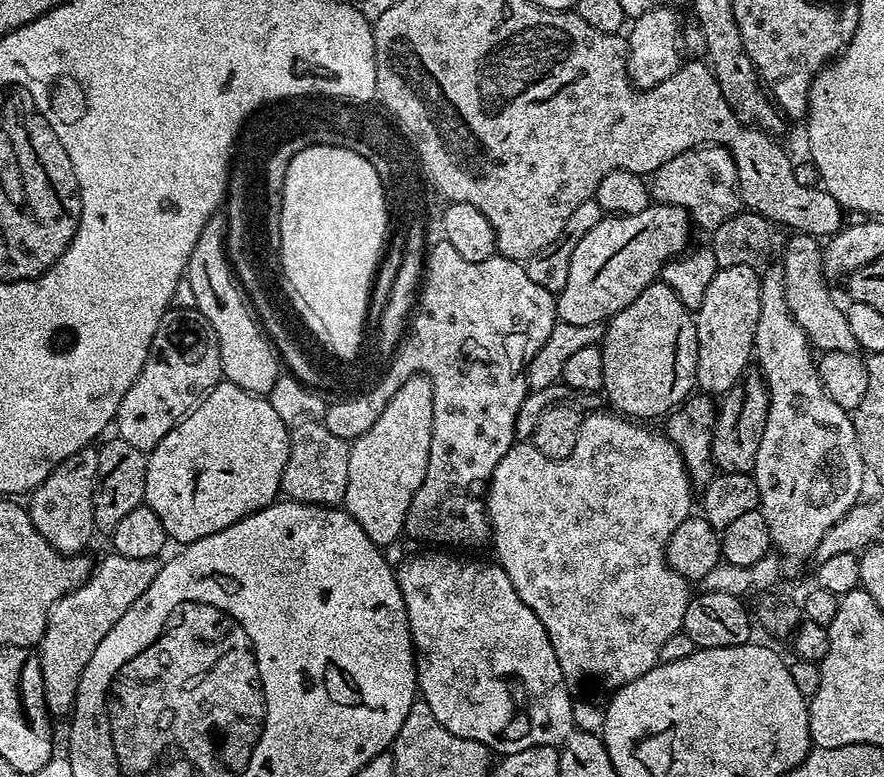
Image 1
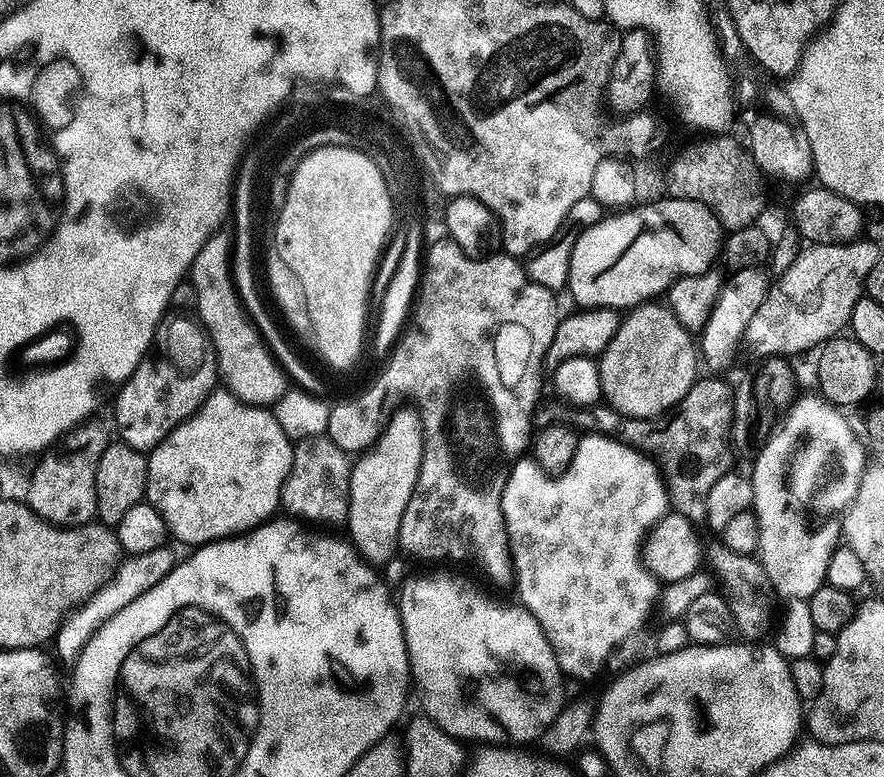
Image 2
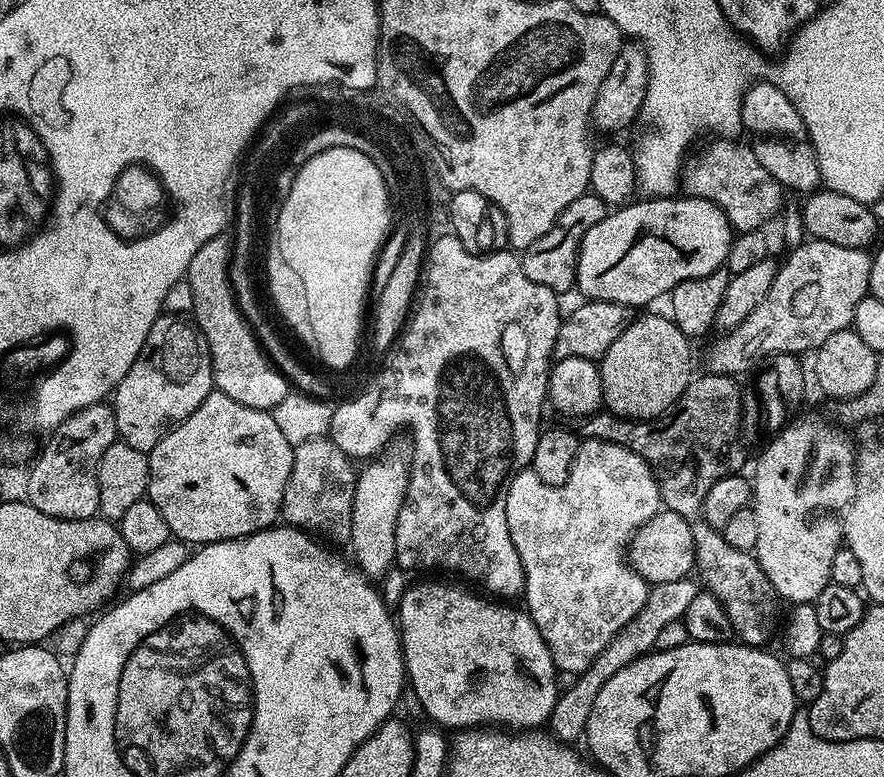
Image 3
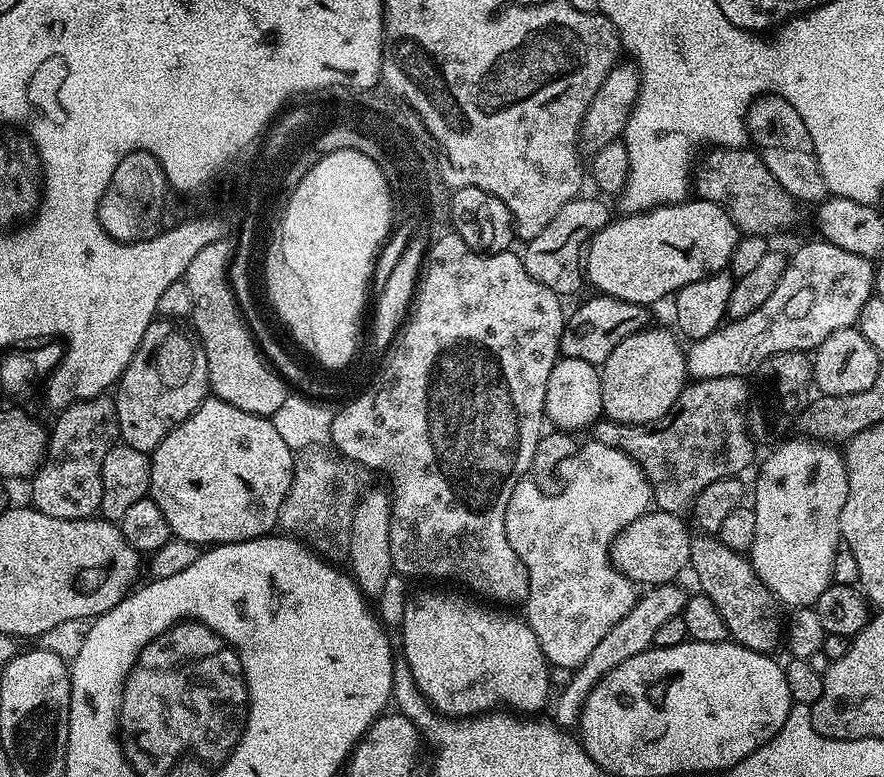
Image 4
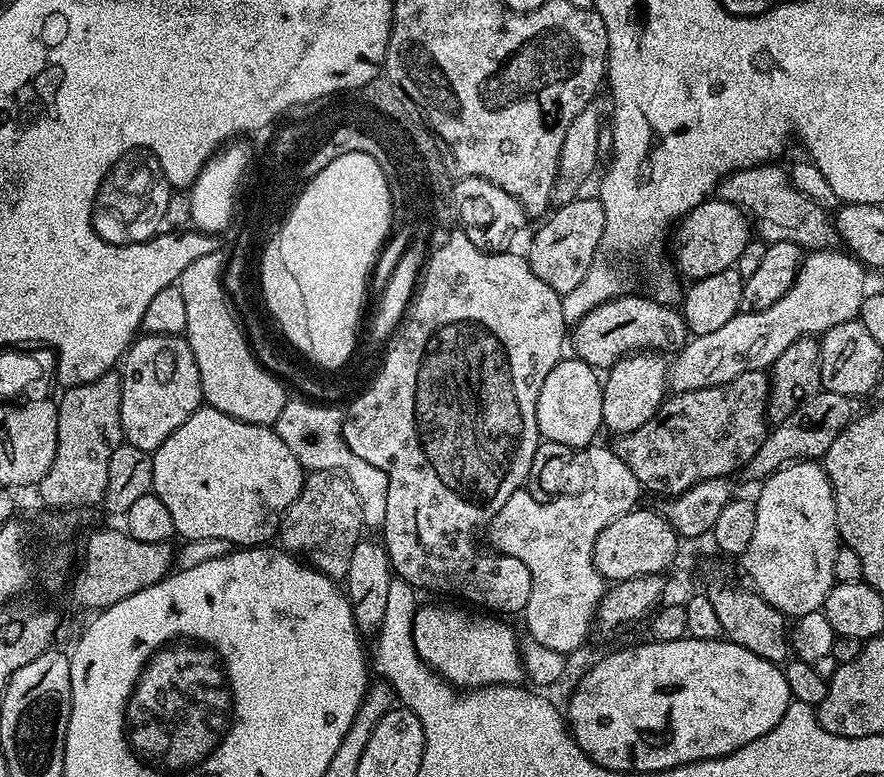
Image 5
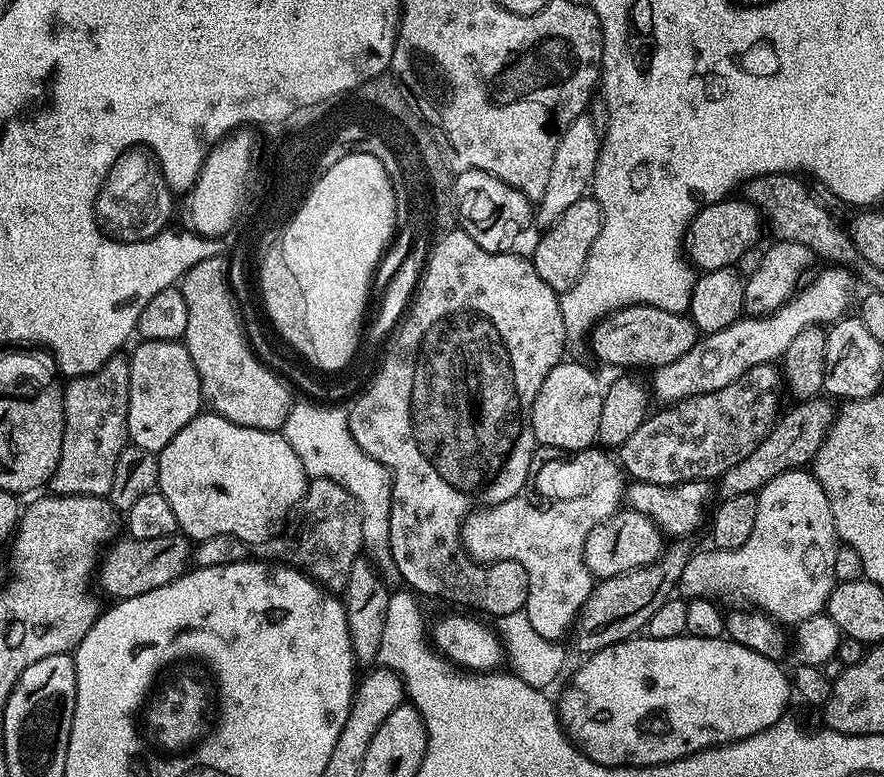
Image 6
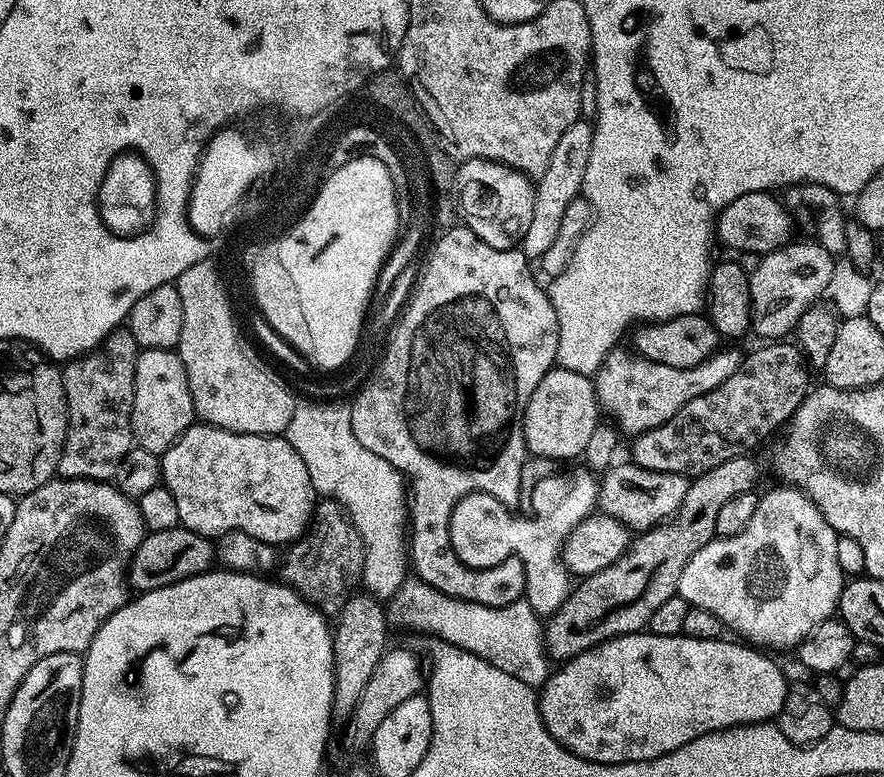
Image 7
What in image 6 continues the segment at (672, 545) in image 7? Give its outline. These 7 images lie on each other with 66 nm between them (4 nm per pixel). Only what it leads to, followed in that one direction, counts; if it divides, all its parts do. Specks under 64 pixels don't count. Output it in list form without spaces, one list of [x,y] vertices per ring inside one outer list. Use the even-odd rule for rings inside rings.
[[[824,398],[805,399],[803,402],[793,403],[793,408],[789,412],[787,409],[772,425],[770,435],[750,455],[742,458],[738,466],[730,466],[730,470],[719,477],[719,495],[756,494],[778,474],[803,469],[815,457],[834,419],[834,408],[827,404],[827,399],[822,399]],[[672,542],[667,545],[663,554],[649,564],[624,572],[621,576],[603,577],[581,605],[580,612],[575,616],[570,628],[571,635],[576,635],[576,648],[580,654],[591,654],[637,635],[650,618],[650,614],[654,614],[654,610],[658,610],[658,606],[662,606],[662,602],[666,602],[673,595],[672,587],[675,589],[679,585],[689,555],[690,549],[684,542]]]

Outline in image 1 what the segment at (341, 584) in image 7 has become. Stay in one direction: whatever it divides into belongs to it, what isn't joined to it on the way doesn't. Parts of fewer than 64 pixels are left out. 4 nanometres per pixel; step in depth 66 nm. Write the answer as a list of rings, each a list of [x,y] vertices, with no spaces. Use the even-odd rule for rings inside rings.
[[[323,419],[301,420],[291,425],[288,457],[282,470],[280,491],[287,499],[303,504],[343,505],[346,498],[346,478],[350,478],[350,444],[330,434]]]

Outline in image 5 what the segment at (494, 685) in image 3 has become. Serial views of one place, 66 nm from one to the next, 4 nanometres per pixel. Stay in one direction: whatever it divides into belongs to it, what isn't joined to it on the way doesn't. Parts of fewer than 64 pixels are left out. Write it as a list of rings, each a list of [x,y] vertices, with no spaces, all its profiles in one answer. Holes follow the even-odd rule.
[[[417,607],[414,622],[412,623],[412,637],[418,654],[427,662],[433,672],[444,677],[449,684],[460,690],[482,688],[485,684],[519,685],[526,676],[524,663],[521,660],[521,641],[516,641],[515,634],[500,621],[503,619],[493,618],[488,614],[477,614],[475,611],[472,612],[463,612],[460,608]]]

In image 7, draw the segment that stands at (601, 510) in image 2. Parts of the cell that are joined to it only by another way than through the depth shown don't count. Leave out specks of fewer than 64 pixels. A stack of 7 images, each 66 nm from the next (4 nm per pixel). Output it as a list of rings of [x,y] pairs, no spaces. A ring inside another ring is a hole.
[[[584,476],[580,479],[580,488],[568,496],[568,504],[563,504],[560,512],[552,512],[548,520],[532,520],[531,515],[519,516],[516,510],[498,502],[498,498],[490,494],[475,492],[454,506],[450,518],[452,549],[461,562],[471,568],[495,566],[513,558],[520,560],[529,581],[534,582],[534,588],[536,584],[536,596],[529,595],[527,602],[539,617],[551,618],[566,602],[574,587],[573,577],[564,565],[564,544],[568,535],[587,516],[593,515],[599,494],[598,480],[588,480],[588,476]]]

